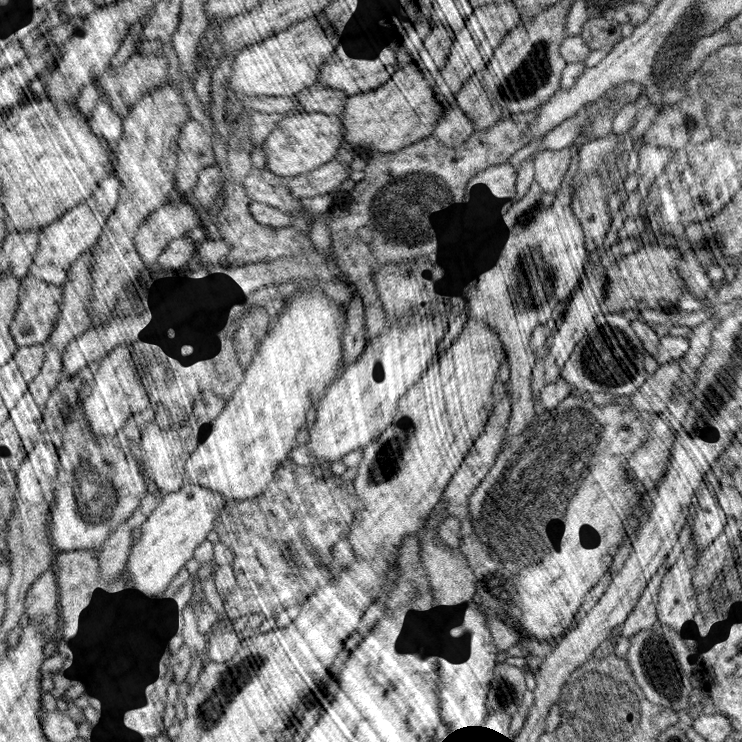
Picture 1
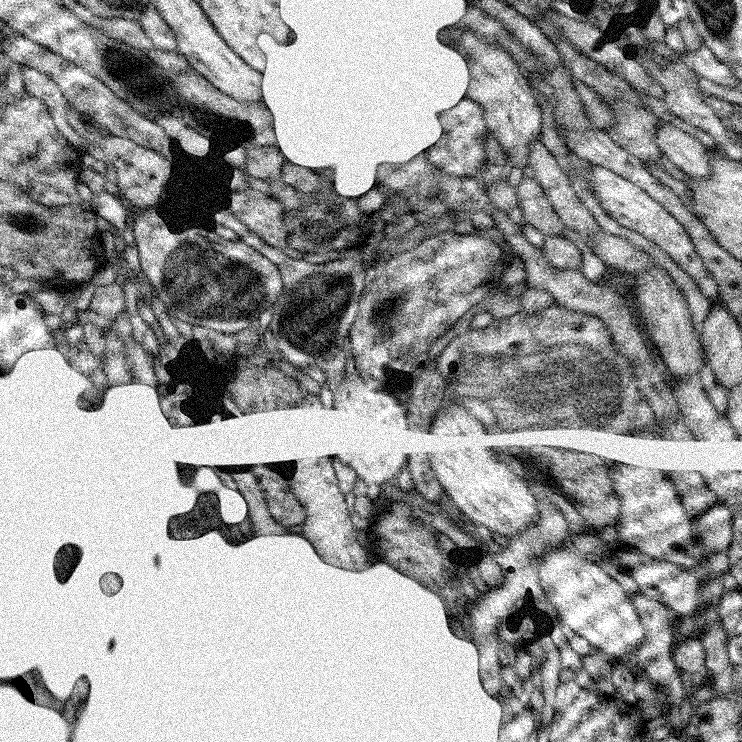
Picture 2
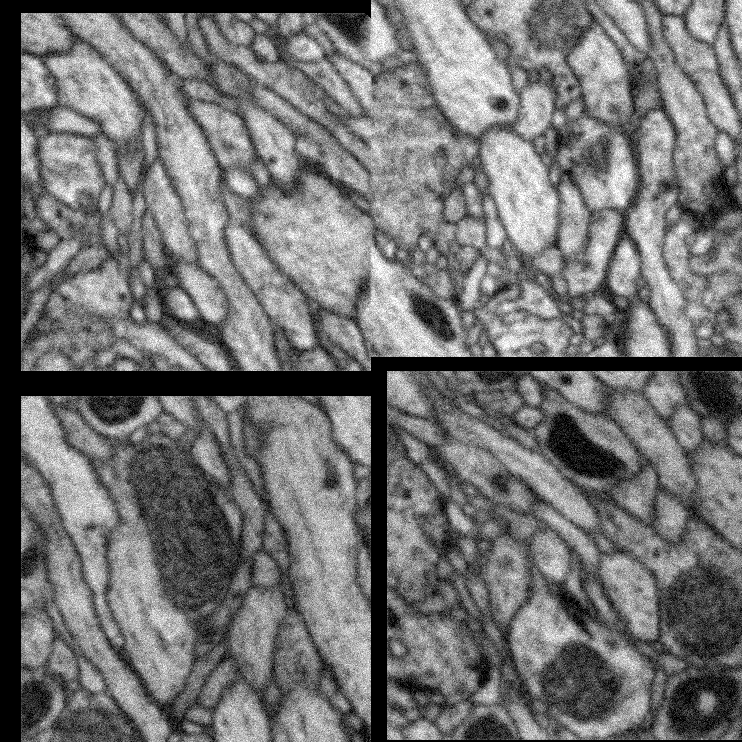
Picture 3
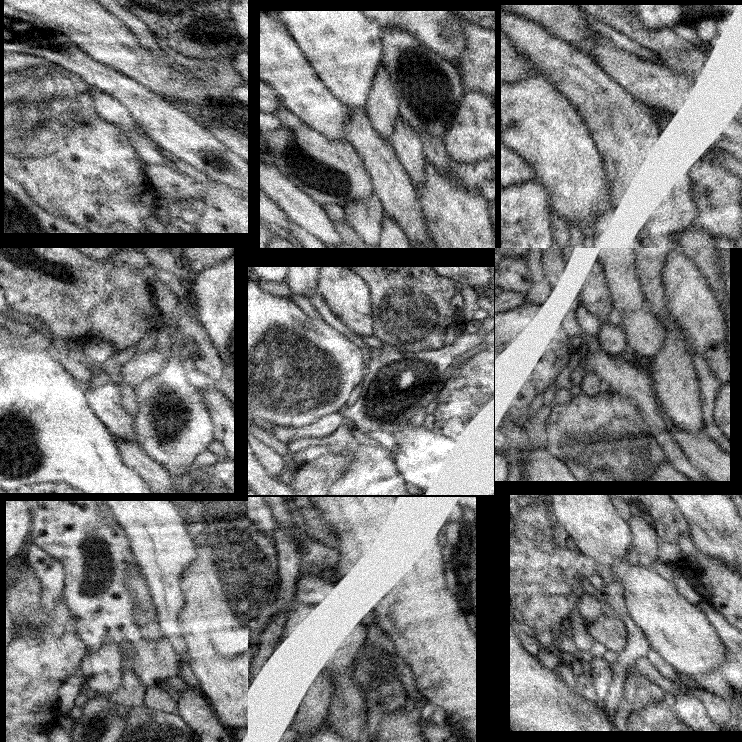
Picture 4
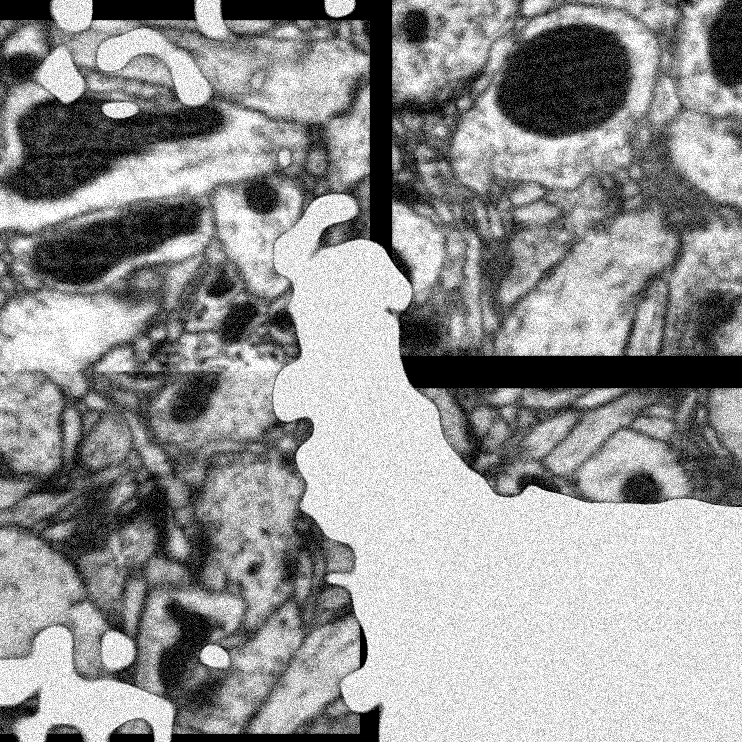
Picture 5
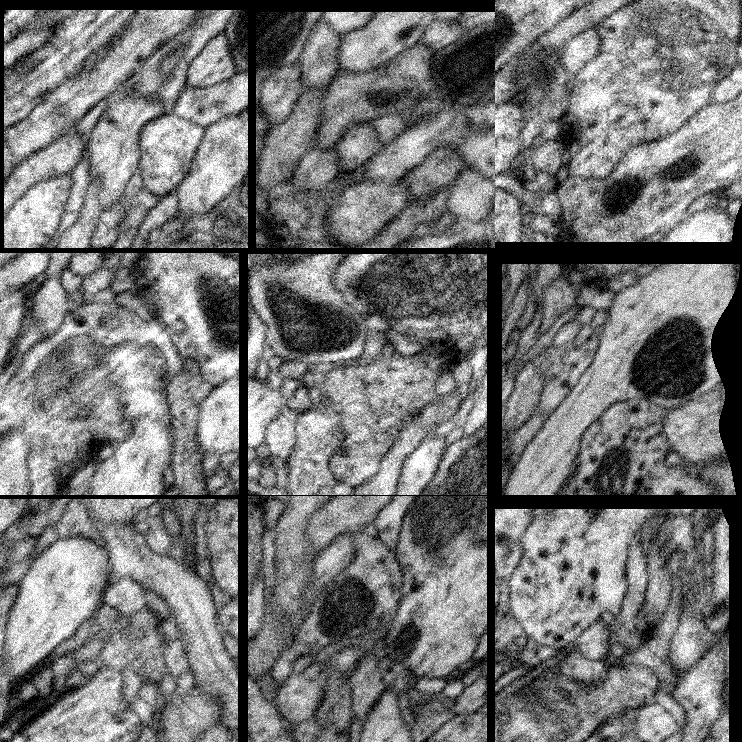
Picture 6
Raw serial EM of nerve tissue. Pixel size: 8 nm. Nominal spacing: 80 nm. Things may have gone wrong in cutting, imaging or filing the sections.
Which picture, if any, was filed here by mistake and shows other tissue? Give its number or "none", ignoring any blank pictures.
5

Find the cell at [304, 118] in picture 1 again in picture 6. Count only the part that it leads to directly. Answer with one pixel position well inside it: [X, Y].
[167, 143]

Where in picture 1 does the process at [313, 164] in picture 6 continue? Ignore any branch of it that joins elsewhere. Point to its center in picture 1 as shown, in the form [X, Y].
[455, 128]

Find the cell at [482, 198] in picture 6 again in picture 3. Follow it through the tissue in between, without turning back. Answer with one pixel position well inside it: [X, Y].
[552, 558]

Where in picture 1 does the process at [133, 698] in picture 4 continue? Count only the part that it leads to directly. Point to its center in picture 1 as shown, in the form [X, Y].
[644, 615]

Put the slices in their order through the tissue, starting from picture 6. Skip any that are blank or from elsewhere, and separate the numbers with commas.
6, 2, 4, 3, 1

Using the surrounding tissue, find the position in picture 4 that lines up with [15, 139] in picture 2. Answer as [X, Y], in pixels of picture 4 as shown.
[85, 165]

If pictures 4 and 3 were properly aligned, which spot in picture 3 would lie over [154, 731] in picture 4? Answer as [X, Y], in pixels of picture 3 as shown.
[87, 714]

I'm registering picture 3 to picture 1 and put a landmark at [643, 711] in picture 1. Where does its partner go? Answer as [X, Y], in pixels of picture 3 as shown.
[51, 741]

